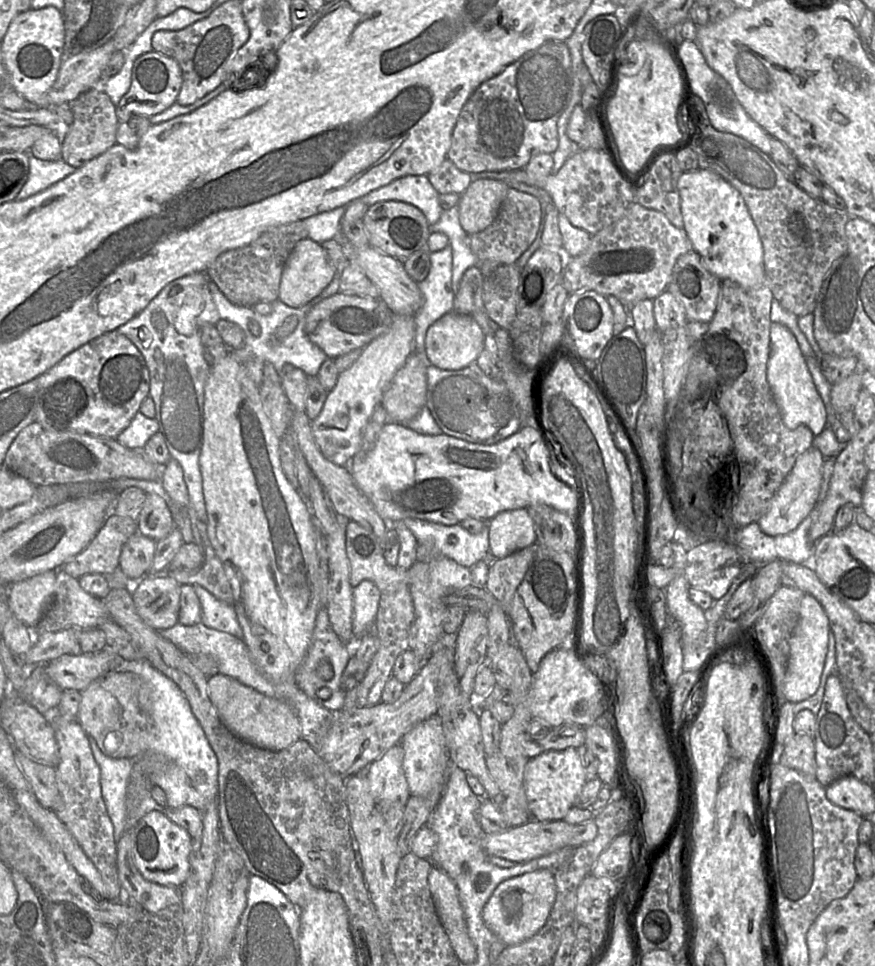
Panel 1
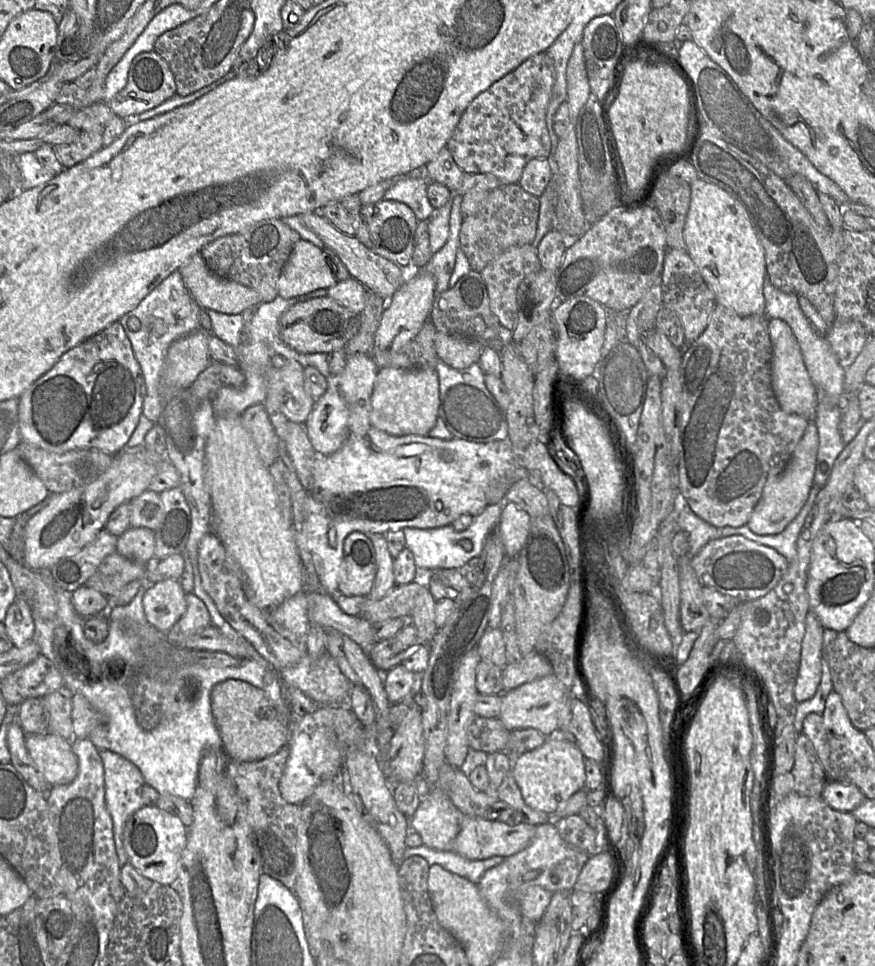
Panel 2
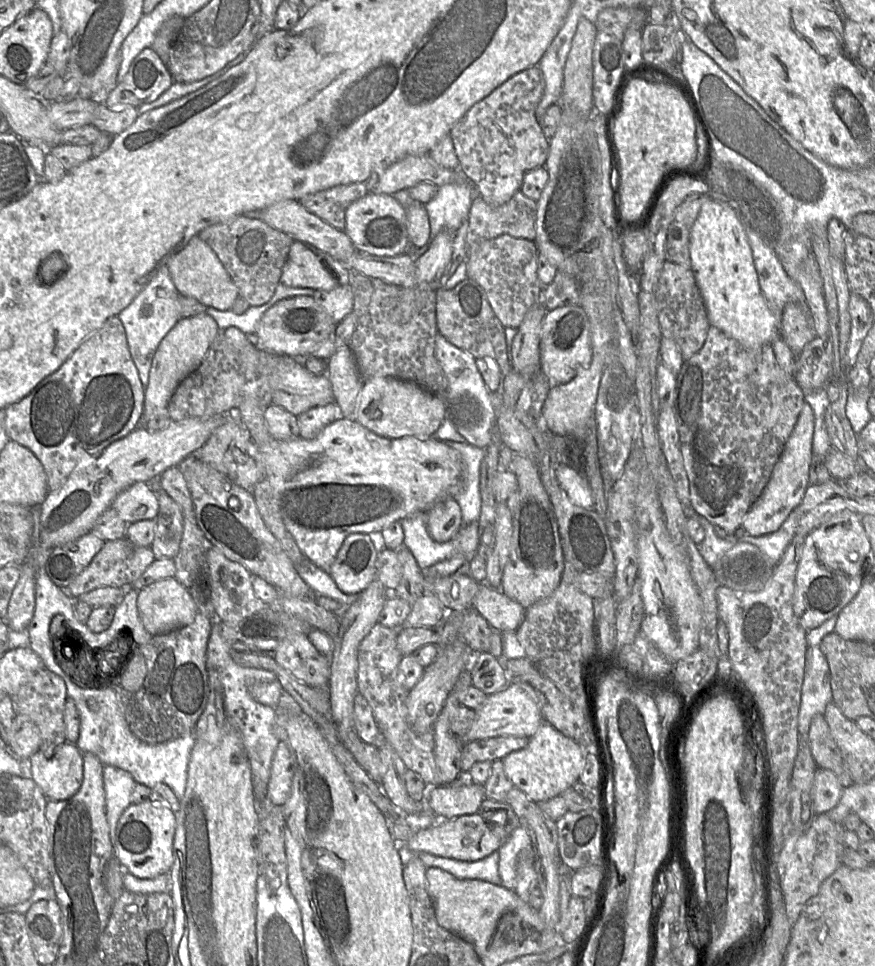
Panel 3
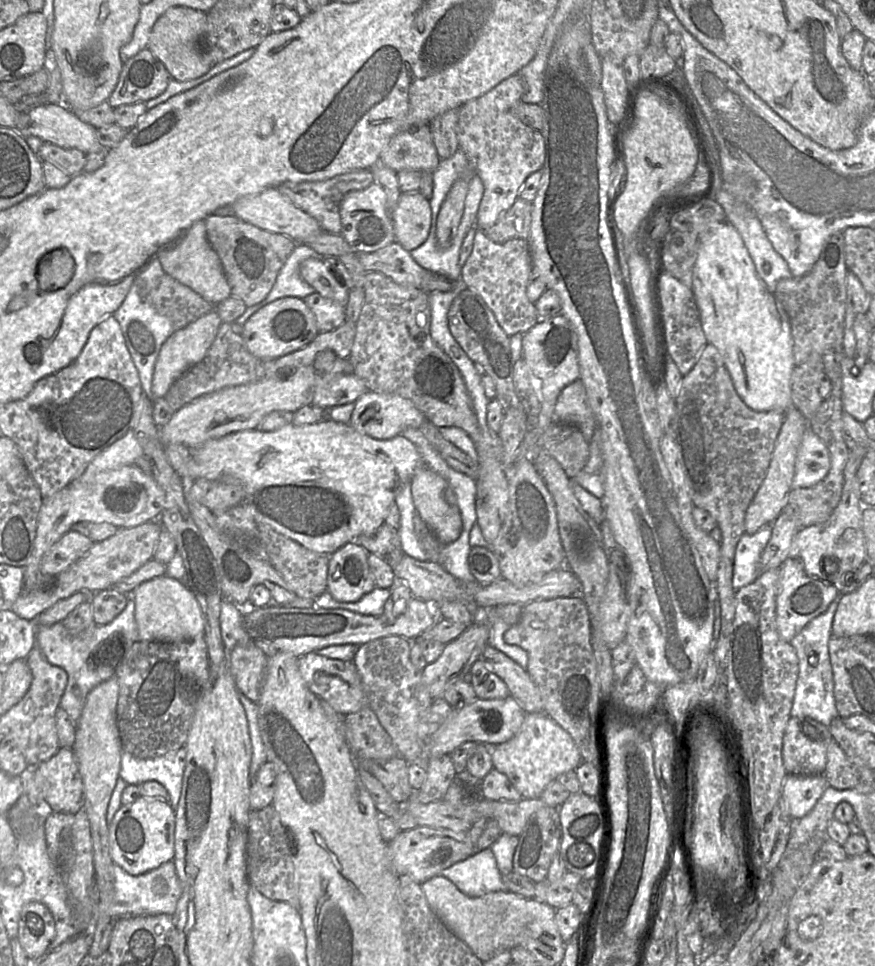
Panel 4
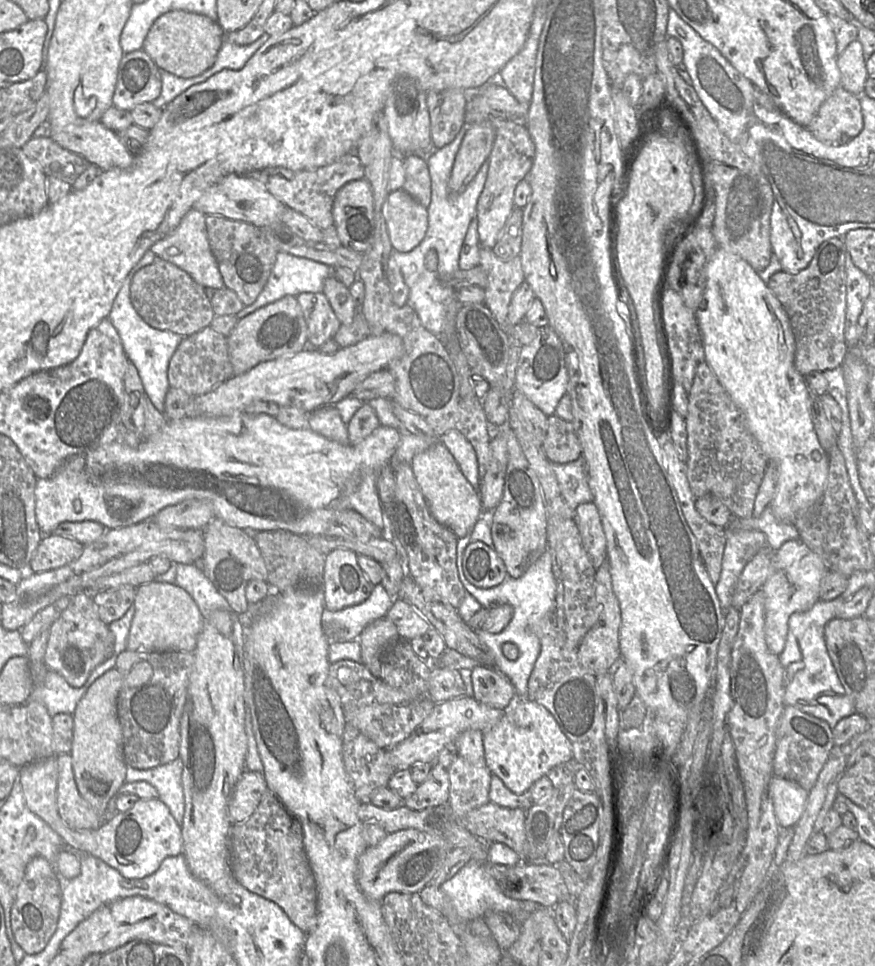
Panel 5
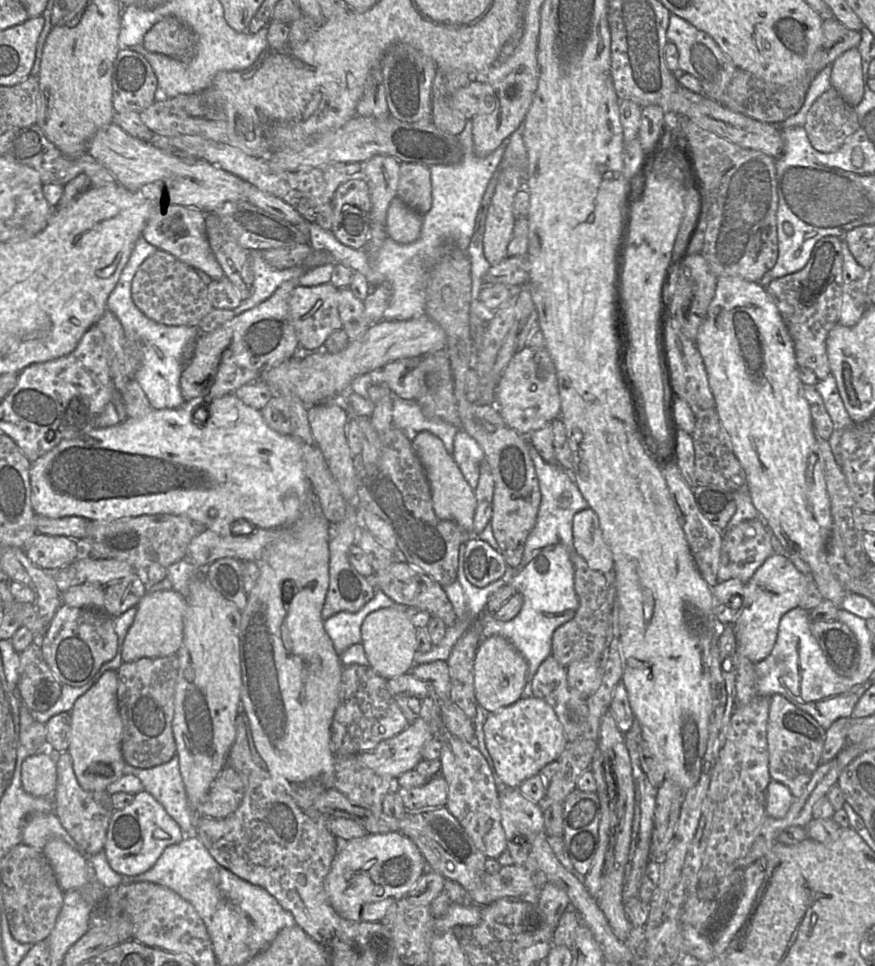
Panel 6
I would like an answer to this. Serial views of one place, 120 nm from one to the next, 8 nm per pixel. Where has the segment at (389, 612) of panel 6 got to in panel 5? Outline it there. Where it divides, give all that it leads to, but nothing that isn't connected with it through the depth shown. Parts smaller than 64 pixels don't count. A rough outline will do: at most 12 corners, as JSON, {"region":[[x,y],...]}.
{"region":[[386,616],[360,633],[361,662],[380,676],[382,655],[398,639]]}

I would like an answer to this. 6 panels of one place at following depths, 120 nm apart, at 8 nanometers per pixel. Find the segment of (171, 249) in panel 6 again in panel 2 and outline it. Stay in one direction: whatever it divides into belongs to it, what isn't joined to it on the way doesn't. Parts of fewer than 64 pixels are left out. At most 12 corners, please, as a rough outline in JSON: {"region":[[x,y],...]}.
{"region":[[200,252],[178,271],[205,310],[241,314],[255,290],[213,274]]}

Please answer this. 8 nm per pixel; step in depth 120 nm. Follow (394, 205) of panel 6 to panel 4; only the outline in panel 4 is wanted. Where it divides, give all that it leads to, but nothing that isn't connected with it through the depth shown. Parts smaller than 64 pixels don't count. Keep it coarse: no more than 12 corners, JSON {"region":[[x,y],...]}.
{"region":[[401,193],[390,212],[396,242],[407,251],[424,243],[428,199]]}

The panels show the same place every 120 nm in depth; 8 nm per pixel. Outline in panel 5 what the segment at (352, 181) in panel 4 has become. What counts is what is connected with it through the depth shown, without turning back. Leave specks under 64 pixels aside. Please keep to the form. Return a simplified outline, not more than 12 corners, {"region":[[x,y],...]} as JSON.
{"region":[[351,152],[316,169],[247,176],[324,230],[338,190],[365,178]]}

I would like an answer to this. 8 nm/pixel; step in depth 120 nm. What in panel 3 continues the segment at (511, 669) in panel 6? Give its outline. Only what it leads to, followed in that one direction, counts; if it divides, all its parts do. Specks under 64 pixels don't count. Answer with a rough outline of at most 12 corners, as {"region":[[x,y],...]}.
{"region":[[489,652],[477,654],[466,669],[472,686],[487,696],[511,682]]}

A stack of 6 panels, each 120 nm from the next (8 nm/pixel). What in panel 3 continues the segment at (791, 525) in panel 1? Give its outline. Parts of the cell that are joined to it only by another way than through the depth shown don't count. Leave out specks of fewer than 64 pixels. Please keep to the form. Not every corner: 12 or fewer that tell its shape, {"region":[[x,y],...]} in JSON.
{"region":[[805,402],[765,488],[742,521],[773,533],[809,486],[814,414]]}

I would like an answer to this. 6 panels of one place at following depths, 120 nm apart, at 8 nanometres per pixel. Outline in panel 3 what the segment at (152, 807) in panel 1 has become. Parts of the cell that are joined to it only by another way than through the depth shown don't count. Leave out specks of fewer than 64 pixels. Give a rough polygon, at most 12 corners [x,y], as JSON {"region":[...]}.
{"region":[[103,768],[106,817],[114,849],[119,818],[132,805],[137,782],[129,772]]}

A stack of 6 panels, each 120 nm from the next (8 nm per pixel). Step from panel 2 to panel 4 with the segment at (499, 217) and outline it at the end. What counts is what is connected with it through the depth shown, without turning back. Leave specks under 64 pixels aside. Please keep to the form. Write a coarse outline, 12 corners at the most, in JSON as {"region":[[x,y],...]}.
{"region":[[516,199],[487,229],[504,243],[528,239],[532,202]]}

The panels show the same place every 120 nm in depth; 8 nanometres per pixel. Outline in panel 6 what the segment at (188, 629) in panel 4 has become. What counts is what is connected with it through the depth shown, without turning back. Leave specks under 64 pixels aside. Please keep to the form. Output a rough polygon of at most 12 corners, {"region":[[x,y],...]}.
{"region":[[147,591],[126,634],[122,661],[176,655],[186,598]]}

